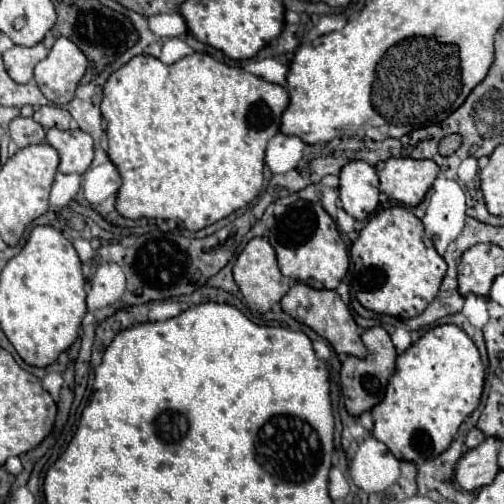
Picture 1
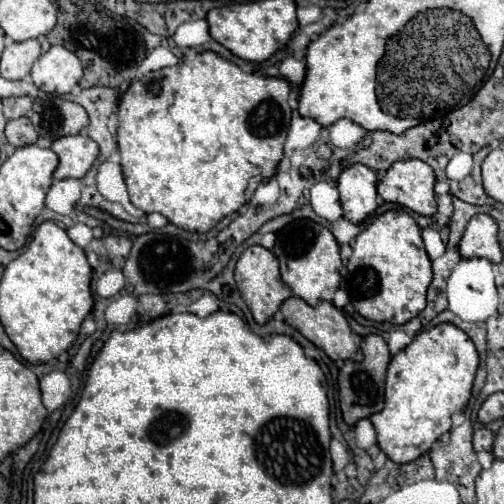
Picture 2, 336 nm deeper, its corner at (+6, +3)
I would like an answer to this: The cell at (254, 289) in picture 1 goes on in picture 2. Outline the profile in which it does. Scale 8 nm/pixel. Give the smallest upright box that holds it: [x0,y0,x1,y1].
[236,246,292,324]

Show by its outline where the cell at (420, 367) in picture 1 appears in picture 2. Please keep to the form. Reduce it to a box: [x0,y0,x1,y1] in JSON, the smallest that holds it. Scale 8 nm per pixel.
[370,324,478,462]

